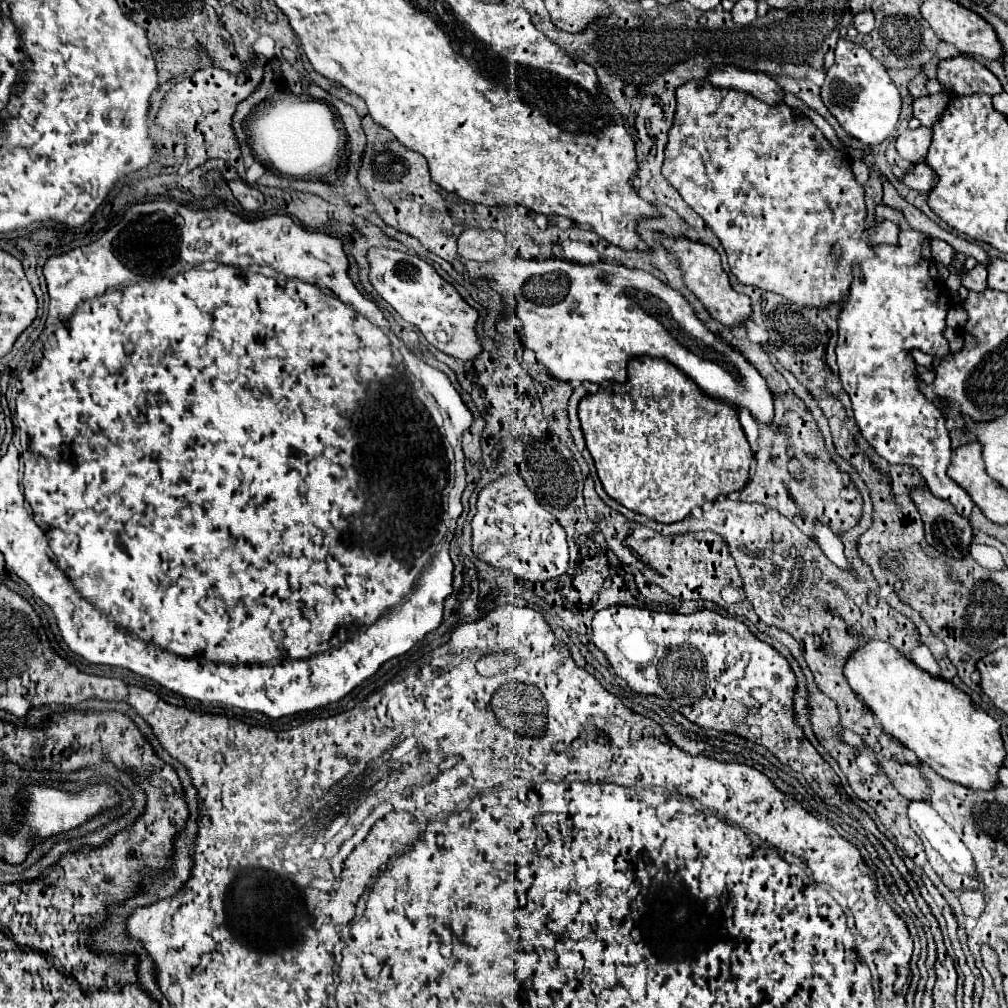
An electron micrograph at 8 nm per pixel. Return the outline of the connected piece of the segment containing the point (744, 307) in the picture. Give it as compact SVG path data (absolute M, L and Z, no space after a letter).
M664 239L664 245L670 249L670 253L674 253L680 261L680 267L684 269L684 283L686 287L704 303L704 307L710 311L710 315L720 321L722 325L728 327L736 327L736 325L744 325L744 321L750 319L752 315L752 303L750 297L738 293L732 289L730 281L728 281L728 273L722 269L720 263L720 255L704 245L704 243L694 243L688 239Z

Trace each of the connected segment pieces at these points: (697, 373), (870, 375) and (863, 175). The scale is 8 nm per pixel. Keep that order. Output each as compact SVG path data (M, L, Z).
M500 257L500 269L494 275L494 281L506 289L506 295L512 295L516 301L516 317L522 321L522 343L526 349L536 353L536 361L544 365L556 379L562 381L626 381L628 361L636 355L648 355L666 359L682 373L686 373L700 389L712 399L722 399L734 407L748 409L750 415L764 423L772 425L774 419L774 397L766 379L746 361L746 357L720 341L706 325L698 319L696 311L688 299L656 279L654 275L628 269L624 265L610 265L606 261L578 265L562 259L546 261L526 261L520 257Z
M878 203L874 221L882 223L886 219L900 227L898 243L896 245L872 245L876 255L872 259L866 259L866 261L860 261L854 265L854 279L850 285L850 293L842 305L840 315L838 315L836 355L838 355L840 381L844 385L844 391L850 395L856 423L858 423L864 439L876 449L876 453L890 463L902 463L902 465L910 463L914 469L920 471L920 475L924 477L924 481L934 497L950 501L958 513L970 517L970 511L974 507L974 503L970 501L970 495L958 483L954 483L946 473L950 459L952 459L950 433L944 425L946 419L920 393L918 369L916 369L914 357L910 355L912 349L920 349L922 353L930 353L938 359L946 359L950 355L948 341L944 339L950 297L944 293L942 283L938 283L930 275L930 265L932 265L930 235L914 231L898 209Z
M854 159L852 161L852 171L858 183L864 186L869 177L868 167L865 162L863 160Z

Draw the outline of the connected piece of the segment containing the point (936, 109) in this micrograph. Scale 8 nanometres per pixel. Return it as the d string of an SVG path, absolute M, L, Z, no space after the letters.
M936 93L922 99L914 99L914 117L922 121L924 127L932 127L944 113L952 99L952 93Z

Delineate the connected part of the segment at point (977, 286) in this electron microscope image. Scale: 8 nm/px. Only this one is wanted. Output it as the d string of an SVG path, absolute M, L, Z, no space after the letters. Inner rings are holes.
M974 267L972 271L968 271L968 273L964 275L964 279L962 279L962 285L964 285L966 289L970 289L970 291L982 293L982 291L986 291L986 289L988 289L988 283L986 283L984 275L986 275L984 267Z

